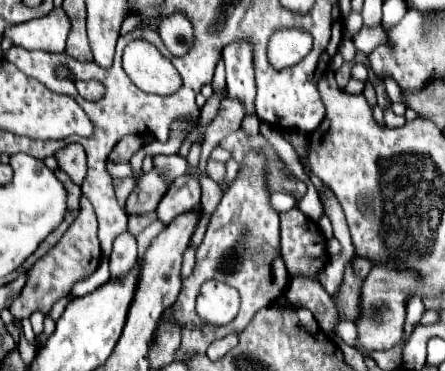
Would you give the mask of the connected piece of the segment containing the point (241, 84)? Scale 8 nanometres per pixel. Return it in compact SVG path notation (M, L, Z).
M232 43L224 49L226 65L226 97L238 99L244 105L246 115L254 115L254 67L252 67L252 47L248 43Z

